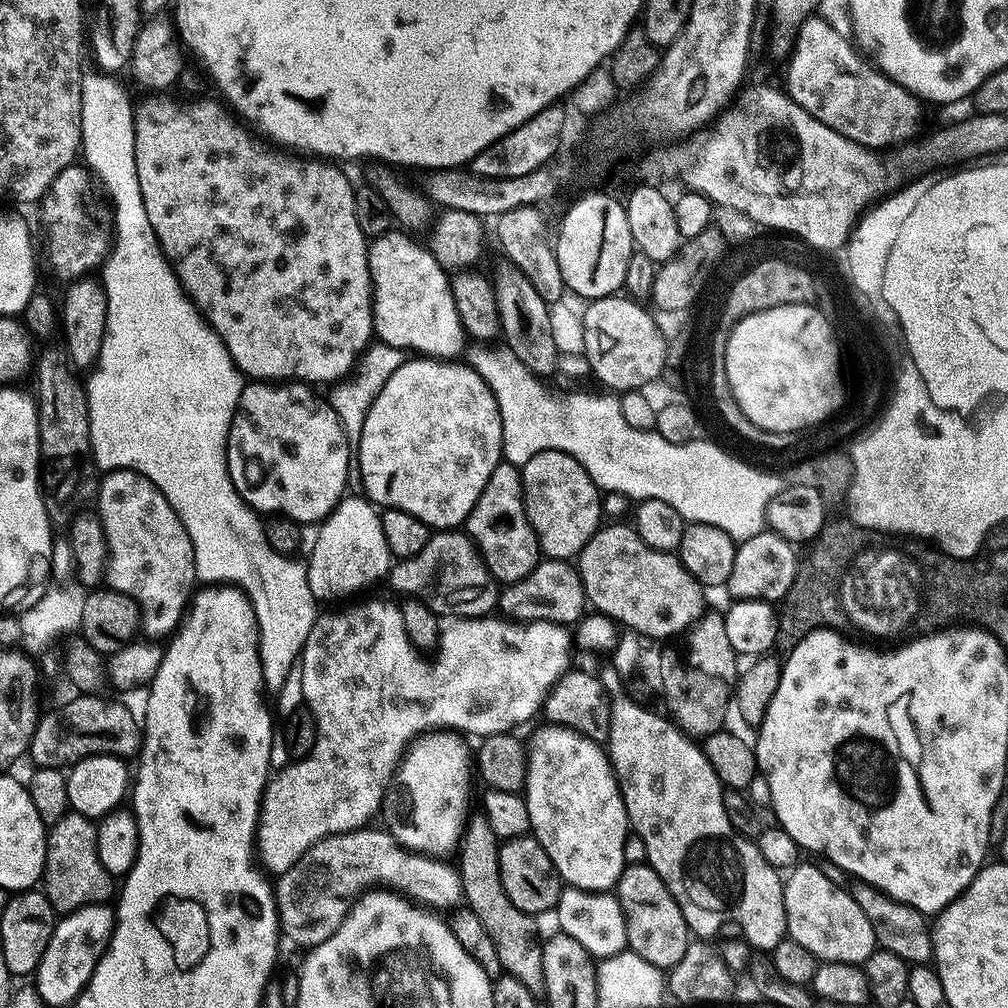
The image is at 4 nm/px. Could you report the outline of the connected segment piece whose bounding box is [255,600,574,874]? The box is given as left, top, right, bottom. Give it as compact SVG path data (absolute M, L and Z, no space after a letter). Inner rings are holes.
M368 600L365 604L356 604L353 608L344 608L341 612L328 612L317 615L314 626L310 630L310 638L306 638L304 651L298 661L298 676L300 672L300 692L304 695L303 703L314 714L318 734L314 742L314 750L309 756L289 763L287 768L279 769L264 786L264 795L260 802L260 819L256 825L256 846L258 860L269 873L279 874L290 870L312 844L316 844L323 836L333 836L339 832L355 832L365 827L368 820L380 808L384 795L388 792L388 783L393 783L398 772L398 765L408 747L417 736L433 730L455 730L469 737L483 738L499 732L512 732L519 724L524 724L532 715L539 713L544 707L544 699L560 677L569 671L568 651L573 651L574 636L565 625L539 620L533 624L513 622L507 618L456 618L452 624L443 629L440 634L436 662L430 664L421 653L406 638L406 630L402 626L402 614L394 603L387 604L384 600Z

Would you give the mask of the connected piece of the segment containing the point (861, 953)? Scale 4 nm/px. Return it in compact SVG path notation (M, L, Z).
M797 863L784 880L787 935L798 946L806 946L817 961L863 965L878 948L870 918L862 914L847 887L839 888L822 869L804 863Z

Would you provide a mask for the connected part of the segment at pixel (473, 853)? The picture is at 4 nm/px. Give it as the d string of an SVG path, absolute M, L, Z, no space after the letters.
M476 810L469 815L468 822L460 834L458 853L460 864L458 871L464 890L464 900L474 914L478 914L478 922L482 922L486 934L494 941L494 950L498 950L501 969L507 975L518 978L527 988L540 994L544 991L544 975L542 974L541 937L536 937L537 917L526 914L506 898L506 890L502 890L502 874L498 866L501 841L490 830L490 822L486 822L483 811Z

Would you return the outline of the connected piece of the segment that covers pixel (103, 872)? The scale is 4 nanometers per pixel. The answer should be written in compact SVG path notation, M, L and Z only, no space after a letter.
M71 810L50 824L42 877L42 891L57 913L67 914L91 904L108 904L114 896L114 878L98 858L96 824Z

